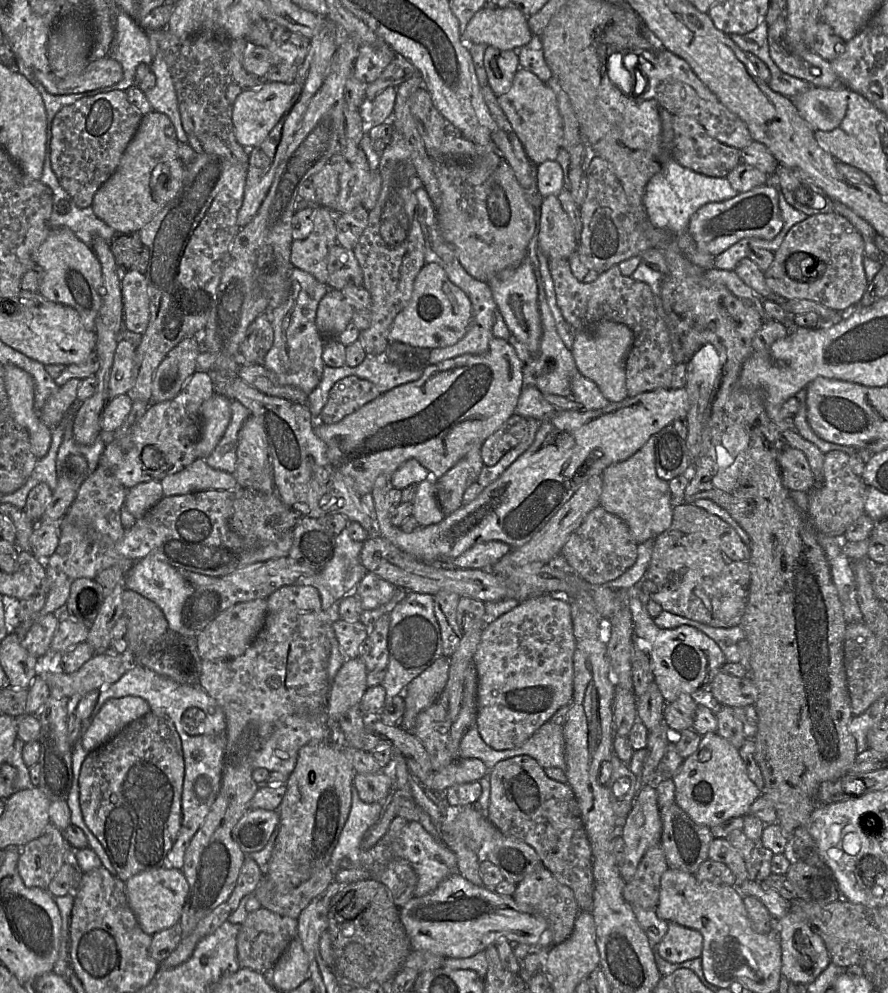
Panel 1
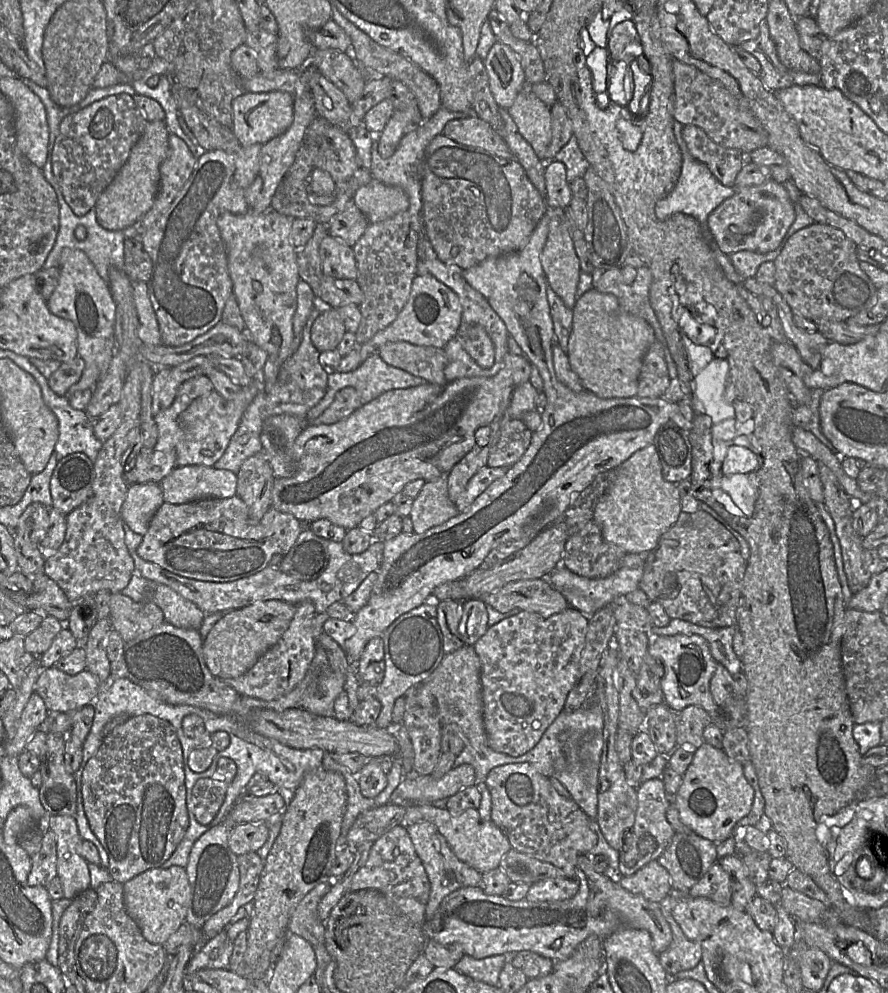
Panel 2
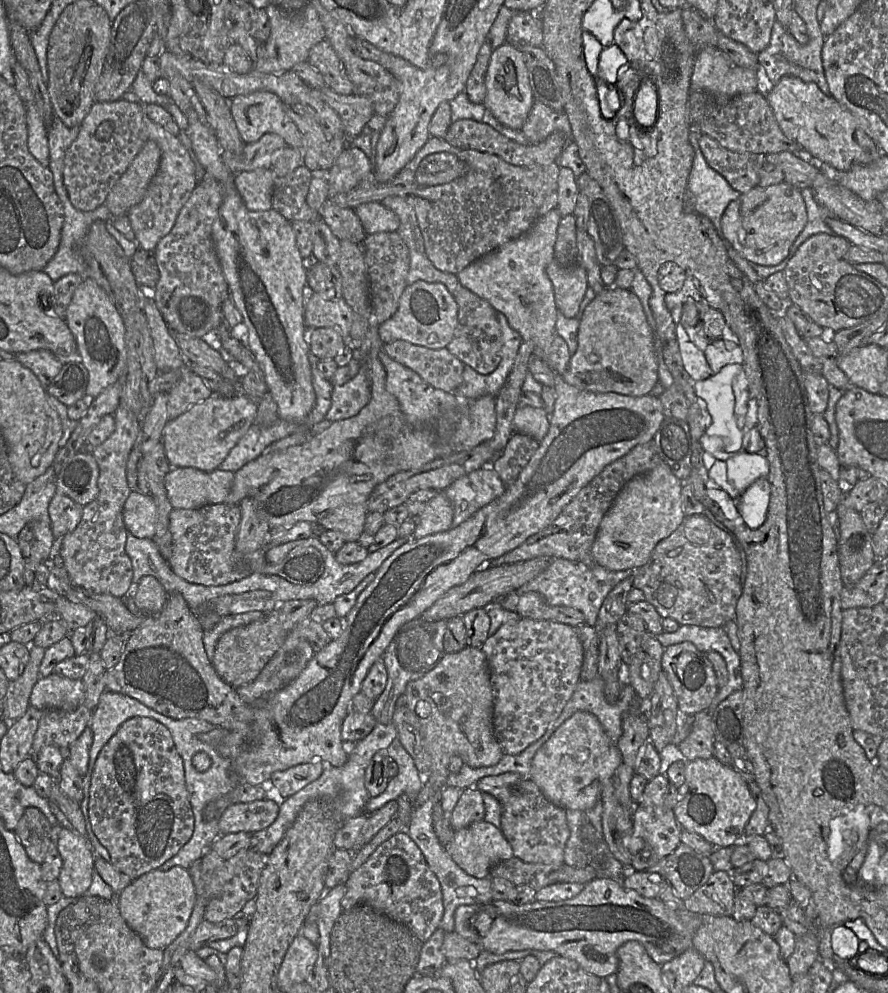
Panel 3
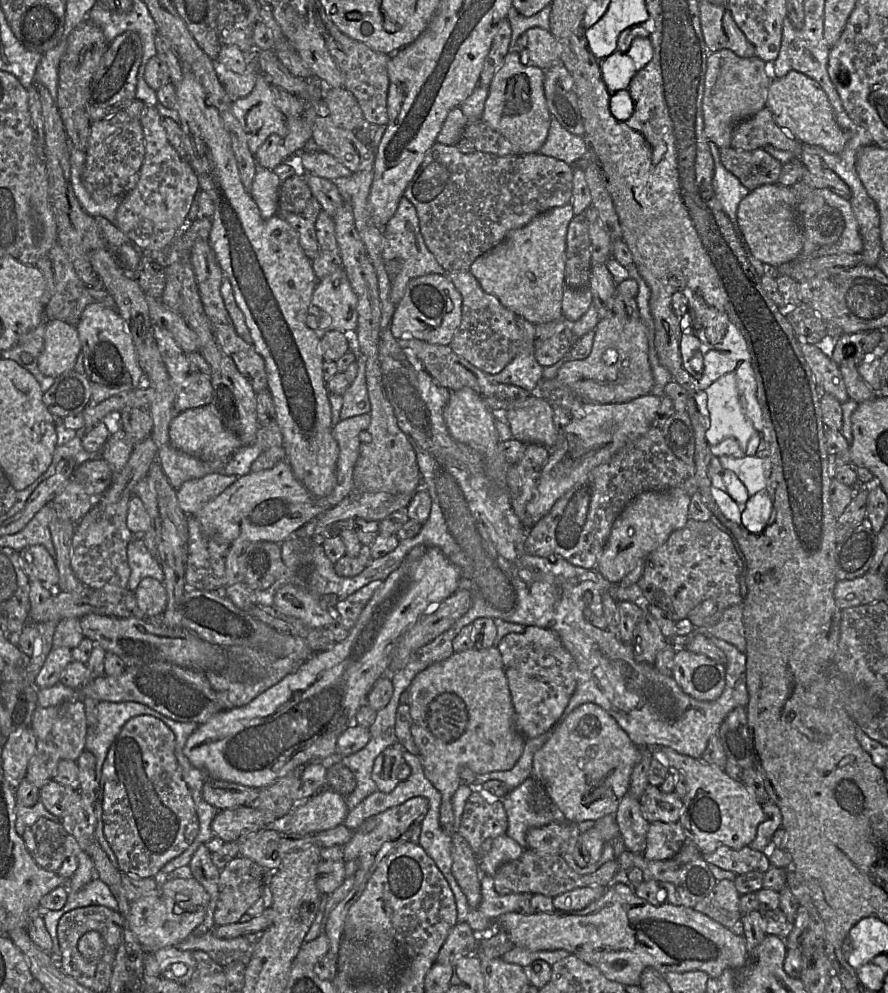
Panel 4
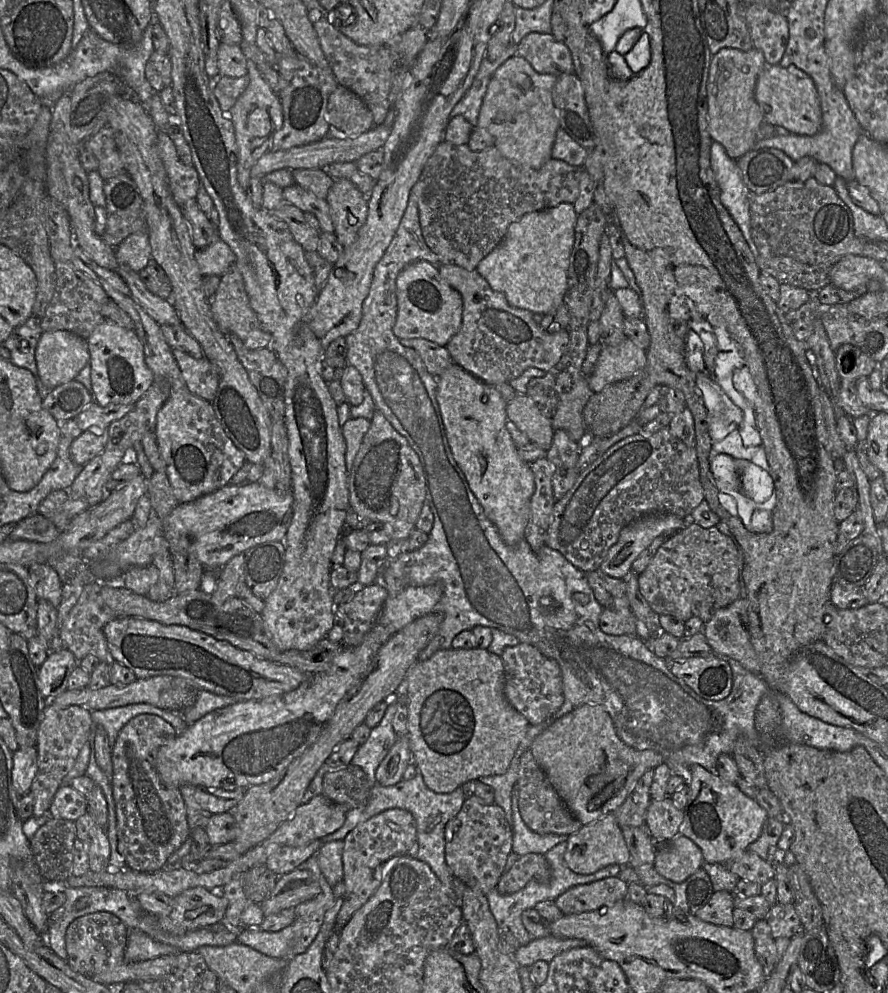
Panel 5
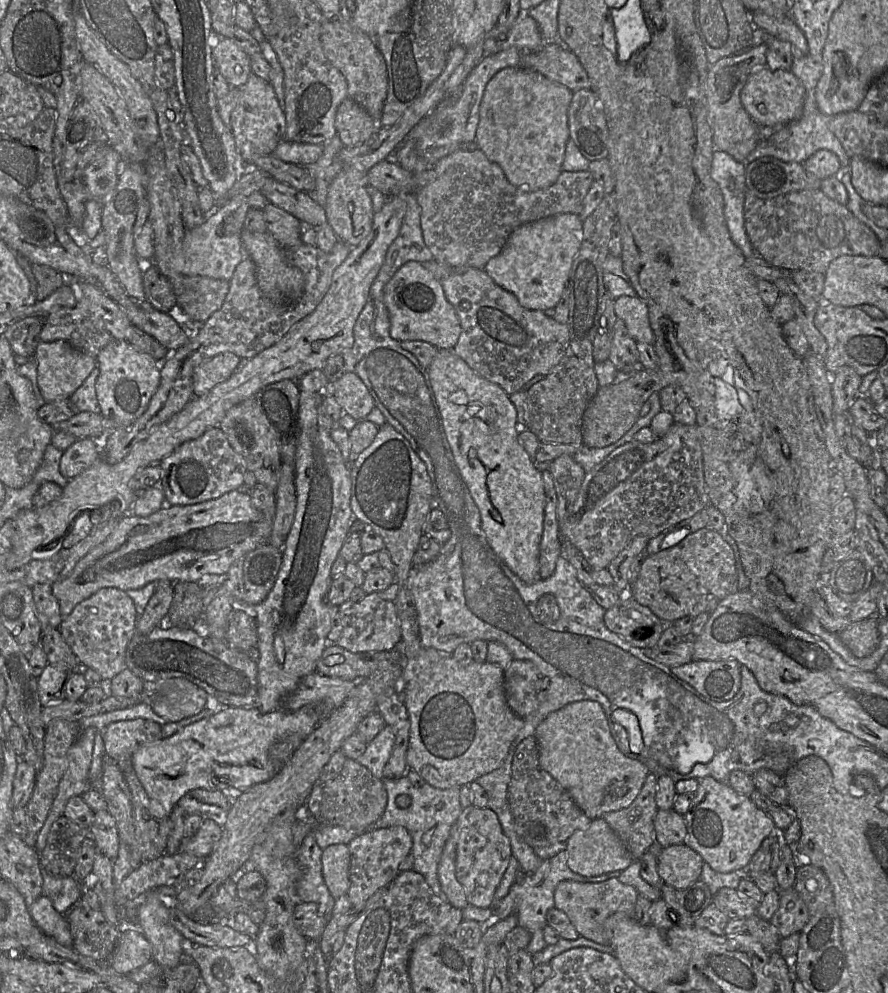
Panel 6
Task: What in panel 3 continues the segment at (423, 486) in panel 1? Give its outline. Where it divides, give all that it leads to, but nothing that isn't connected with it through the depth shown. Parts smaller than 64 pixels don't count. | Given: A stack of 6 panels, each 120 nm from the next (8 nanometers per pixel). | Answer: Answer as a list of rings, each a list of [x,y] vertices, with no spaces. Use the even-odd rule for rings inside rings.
[[[443,491],[435,492],[423,512],[416,517],[415,539],[446,531],[452,527],[454,510]]]

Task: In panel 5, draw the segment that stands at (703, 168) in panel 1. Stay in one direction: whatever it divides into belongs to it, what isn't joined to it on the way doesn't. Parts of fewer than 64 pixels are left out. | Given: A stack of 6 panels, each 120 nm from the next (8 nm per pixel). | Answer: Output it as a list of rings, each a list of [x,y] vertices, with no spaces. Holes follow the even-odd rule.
[[[775,148],[751,149],[736,160],[751,194],[775,190],[790,182],[794,161]]]

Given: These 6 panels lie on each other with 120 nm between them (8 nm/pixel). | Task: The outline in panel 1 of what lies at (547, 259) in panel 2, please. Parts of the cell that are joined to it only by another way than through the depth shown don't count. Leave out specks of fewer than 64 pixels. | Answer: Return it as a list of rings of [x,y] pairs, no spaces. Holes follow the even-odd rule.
[[[555,195],[543,197],[538,246],[547,259],[565,258],[577,251],[573,225]]]

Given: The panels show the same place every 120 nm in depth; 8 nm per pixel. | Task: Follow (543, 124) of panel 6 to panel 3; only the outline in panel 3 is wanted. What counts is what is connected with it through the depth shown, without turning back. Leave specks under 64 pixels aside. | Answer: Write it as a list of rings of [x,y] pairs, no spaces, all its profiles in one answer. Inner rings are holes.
[[[510,43],[496,48],[486,73],[486,97],[483,103],[485,108],[503,125],[521,130],[534,101],[523,54]]]

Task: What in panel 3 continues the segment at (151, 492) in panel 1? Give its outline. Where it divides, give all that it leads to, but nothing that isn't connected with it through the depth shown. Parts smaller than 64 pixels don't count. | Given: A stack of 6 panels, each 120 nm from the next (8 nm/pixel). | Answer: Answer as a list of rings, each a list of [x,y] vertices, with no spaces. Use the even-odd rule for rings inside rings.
[[[130,493],[123,508],[128,532],[137,538],[153,539],[156,531],[157,507],[151,494]]]

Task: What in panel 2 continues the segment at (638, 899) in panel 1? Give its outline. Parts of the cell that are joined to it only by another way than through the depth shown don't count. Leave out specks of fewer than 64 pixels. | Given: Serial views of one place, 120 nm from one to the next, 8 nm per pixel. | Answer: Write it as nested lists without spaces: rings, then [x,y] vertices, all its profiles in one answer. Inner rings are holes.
[[[658,859],[648,862],[635,874],[624,876],[619,884],[627,891],[655,903],[660,903],[672,889],[670,874]]]

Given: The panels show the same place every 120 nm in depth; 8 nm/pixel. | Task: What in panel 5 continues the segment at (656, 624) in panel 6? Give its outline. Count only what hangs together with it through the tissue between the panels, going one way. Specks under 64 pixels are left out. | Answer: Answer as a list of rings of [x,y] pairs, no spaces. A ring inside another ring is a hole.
[[[604,608],[599,617],[599,627],[609,635],[638,636],[643,641],[651,639],[646,625],[633,615],[631,608],[620,611]]]

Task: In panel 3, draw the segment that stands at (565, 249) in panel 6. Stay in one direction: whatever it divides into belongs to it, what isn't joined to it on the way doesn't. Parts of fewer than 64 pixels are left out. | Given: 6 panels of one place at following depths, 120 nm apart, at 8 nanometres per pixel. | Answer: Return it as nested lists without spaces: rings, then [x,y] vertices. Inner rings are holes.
[[[557,208],[550,210],[548,213],[538,218],[525,234],[503,244],[498,249],[472,262],[457,274],[458,280],[462,286],[488,301],[496,311],[503,313],[511,328],[521,335],[523,341],[533,343],[535,346],[534,356],[543,361],[545,361],[548,356],[548,350],[556,334],[555,325],[558,309],[554,300],[552,283],[546,274],[546,267],[555,259],[554,247],[561,218]]]

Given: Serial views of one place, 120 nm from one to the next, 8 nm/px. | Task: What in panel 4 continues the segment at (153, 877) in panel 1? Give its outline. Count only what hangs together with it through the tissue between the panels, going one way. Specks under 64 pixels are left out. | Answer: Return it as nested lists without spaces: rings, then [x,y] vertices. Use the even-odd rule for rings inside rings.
[[[166,879],[159,882],[153,892],[130,902],[127,926],[148,952],[174,947],[203,922],[209,902],[209,894],[196,879]]]

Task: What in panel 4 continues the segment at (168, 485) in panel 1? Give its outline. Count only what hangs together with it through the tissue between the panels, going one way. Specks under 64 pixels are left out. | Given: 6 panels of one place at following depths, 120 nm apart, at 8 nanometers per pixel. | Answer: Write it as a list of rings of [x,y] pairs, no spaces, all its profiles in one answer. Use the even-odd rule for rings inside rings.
[[[211,473],[185,481],[177,490],[177,500],[186,515],[194,515],[204,504],[222,493],[239,476]]]

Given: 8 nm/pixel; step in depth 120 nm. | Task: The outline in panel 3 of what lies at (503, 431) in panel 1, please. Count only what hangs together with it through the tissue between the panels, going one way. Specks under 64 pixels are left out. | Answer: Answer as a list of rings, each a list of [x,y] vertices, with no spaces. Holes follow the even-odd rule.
[[[513,432],[505,448],[491,463],[506,487],[516,481],[538,447],[539,441],[535,438],[524,433]]]

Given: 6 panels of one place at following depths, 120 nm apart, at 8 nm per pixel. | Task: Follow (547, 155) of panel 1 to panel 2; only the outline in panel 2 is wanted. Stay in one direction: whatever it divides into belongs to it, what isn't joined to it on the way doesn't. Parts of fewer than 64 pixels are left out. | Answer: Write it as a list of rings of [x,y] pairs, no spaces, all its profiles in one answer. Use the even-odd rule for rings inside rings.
[[[524,82],[513,105],[507,111],[519,133],[543,161],[552,138],[551,108],[535,96],[532,85]]]

